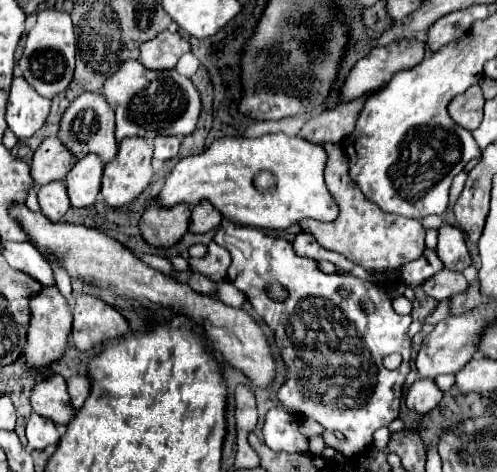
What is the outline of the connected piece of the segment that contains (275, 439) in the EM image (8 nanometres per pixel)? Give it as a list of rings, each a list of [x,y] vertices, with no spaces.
[[[274,406],[266,414],[264,440],[272,450],[306,450],[308,438],[300,432],[298,422],[284,408]]]

